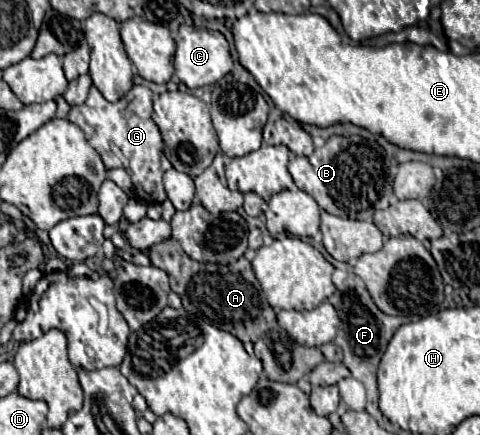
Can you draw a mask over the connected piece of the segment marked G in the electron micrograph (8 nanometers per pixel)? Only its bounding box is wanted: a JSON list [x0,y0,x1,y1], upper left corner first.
[69,85,171,203]

